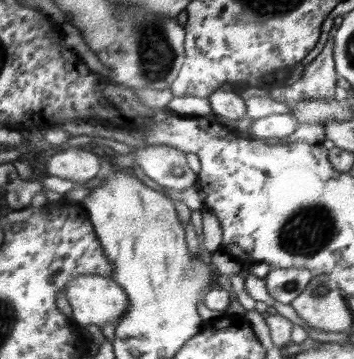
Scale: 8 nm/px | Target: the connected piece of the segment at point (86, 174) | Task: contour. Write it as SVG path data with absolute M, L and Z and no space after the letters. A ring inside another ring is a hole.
M64 147L48 159L46 168L49 176L61 177L68 185L80 185L97 177L101 157L87 147Z

